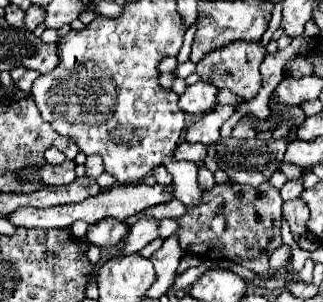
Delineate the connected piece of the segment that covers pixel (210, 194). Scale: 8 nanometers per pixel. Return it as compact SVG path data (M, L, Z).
M228 181L208 189L200 207L188 207L188 213L180 217L178 243L184 253L200 259L228 259L254 273L270 275L268 257L282 243L280 221L282 199L278 189L270 183L254 189Z

